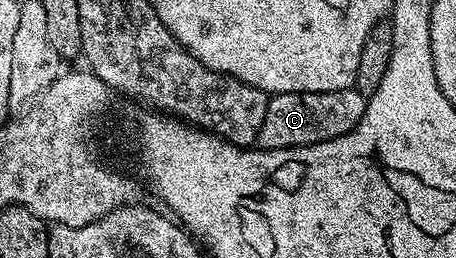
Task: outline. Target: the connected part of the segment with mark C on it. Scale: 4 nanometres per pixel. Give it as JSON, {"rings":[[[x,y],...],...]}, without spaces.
{"rings":[[[354,88],[324,94],[321,92],[272,94],[267,100],[265,118],[261,120],[258,145],[264,150],[284,150],[333,140],[352,130],[361,120],[366,107],[367,98]]]}

